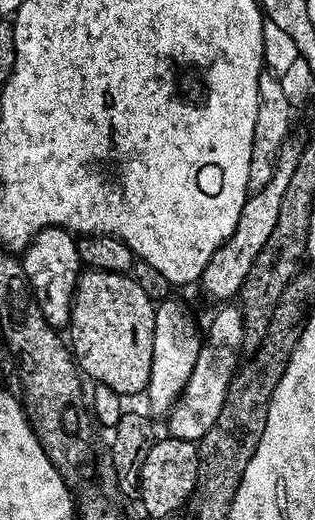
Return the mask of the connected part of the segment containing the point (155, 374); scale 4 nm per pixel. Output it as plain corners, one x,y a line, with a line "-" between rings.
170,296
160,301
154,314
153,363
145,393
145,398
148,398
152,409
149,410
154,415
163,416
171,411
184,386
188,384
203,339
201,326
199,330
192,310
185,303
175,299

